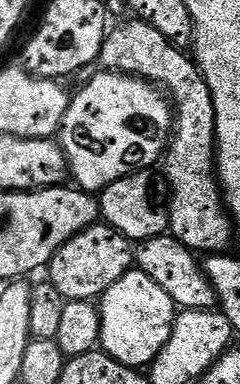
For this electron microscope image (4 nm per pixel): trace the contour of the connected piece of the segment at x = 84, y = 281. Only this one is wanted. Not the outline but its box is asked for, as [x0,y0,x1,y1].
[47,224,135,302]

